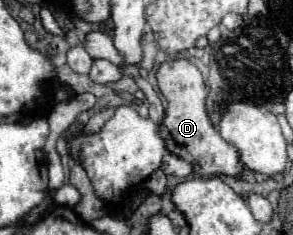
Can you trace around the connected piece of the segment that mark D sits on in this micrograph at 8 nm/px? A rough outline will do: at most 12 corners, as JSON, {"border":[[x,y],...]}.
{"border":[[187,58],[157,70],[167,150],[199,176],[237,176],[237,148],[213,128]]}

